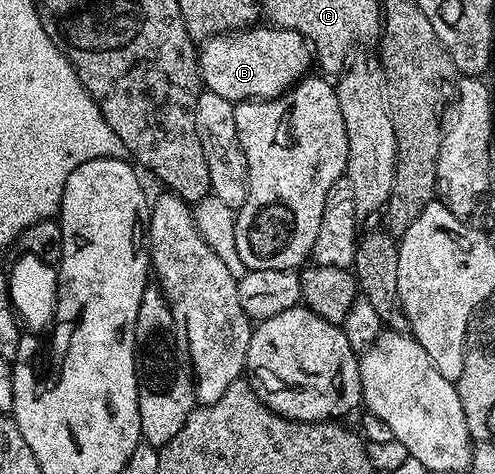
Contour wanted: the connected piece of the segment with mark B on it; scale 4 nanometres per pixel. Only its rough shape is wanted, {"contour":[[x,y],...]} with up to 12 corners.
{"contour":[[257,25],[203,40],[200,82],[233,105],[309,74],[297,31]]}

